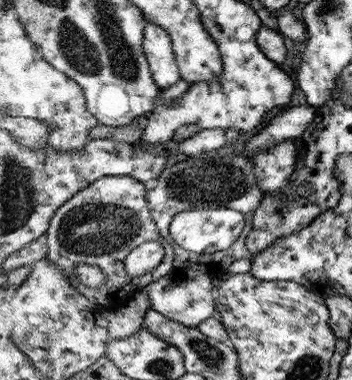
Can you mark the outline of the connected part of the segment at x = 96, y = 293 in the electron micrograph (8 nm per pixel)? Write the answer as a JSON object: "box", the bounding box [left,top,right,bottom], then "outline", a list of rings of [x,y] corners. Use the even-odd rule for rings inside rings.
{"box":[48,176,176,327],"outline":[[[131,176],[105,177],[91,184],[77,196],[70,199],[57,213],[48,233],[50,246],[49,261],[58,261],[71,277],[71,285],[86,295],[97,306],[99,321],[107,327],[106,311],[117,307],[129,307],[130,296],[139,289],[148,288],[155,281],[170,275],[175,268],[176,249],[161,233],[149,200],[150,185]],[[148,241],[160,241],[167,251],[167,261],[156,267],[141,279],[131,276],[124,263],[126,257]],[[81,264],[102,267],[108,278],[101,287],[89,287],[77,279],[76,267]]]}

